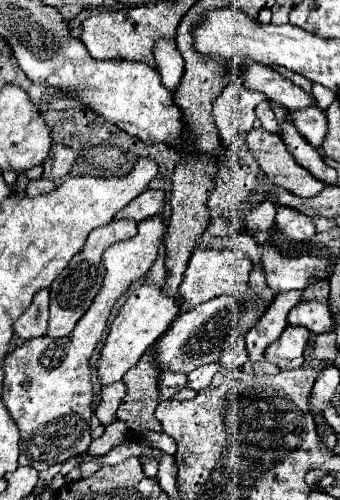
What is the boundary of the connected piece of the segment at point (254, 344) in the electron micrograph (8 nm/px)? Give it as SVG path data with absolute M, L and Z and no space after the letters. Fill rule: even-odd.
M291 290L291 292L281 292L275 296L271 306L265 310L263 318L257 322L255 328L251 328L245 334L247 342L247 354L251 360L263 360L265 348L277 340L277 336L285 330L287 326L287 314L289 310L301 302L301 290Z

